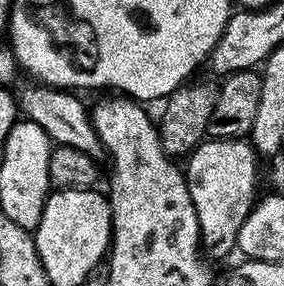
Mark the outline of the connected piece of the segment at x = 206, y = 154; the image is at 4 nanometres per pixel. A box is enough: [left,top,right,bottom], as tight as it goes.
[184,139,260,258]

